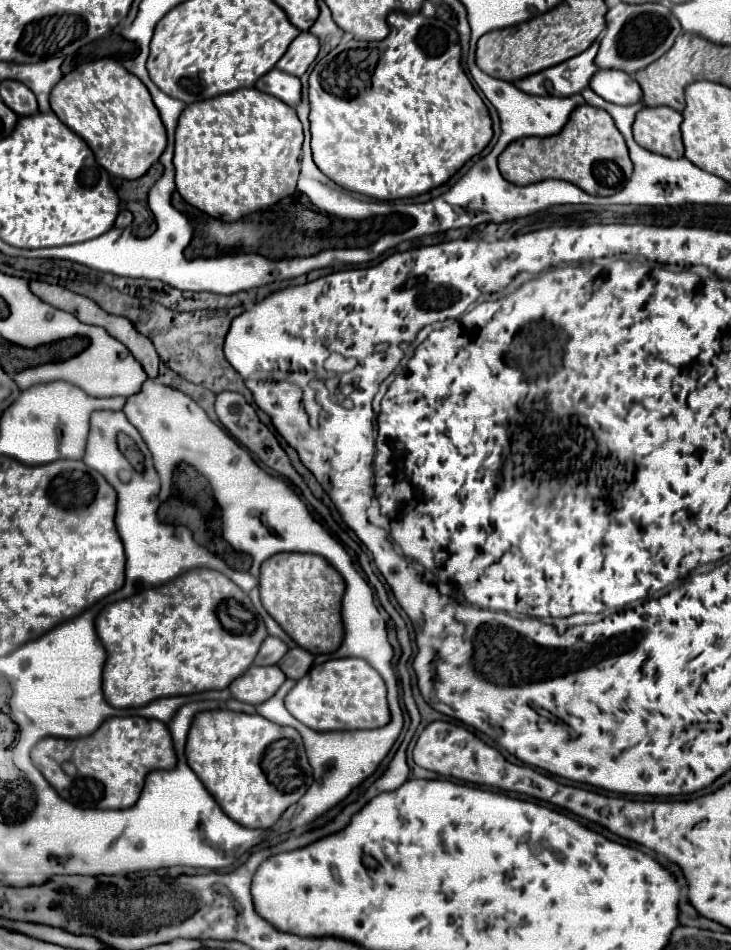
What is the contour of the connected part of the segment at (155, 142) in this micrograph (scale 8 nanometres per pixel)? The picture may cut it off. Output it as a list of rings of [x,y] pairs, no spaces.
[[[114,59],[84,63],[50,93],[52,111],[92,147],[96,161],[114,177],[140,179],[164,153],[166,129],[146,85]]]

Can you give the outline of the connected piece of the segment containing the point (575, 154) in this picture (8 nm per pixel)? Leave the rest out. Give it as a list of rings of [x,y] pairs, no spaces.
[[[578,105],[572,113],[568,123],[564,125],[564,129],[558,135],[552,137],[528,137],[528,139],[518,139],[514,143],[510,143],[498,157],[498,167],[500,173],[514,185],[530,185],[536,181],[544,181],[544,179],[562,179],[568,183],[578,185],[580,189],[584,189],[590,195],[614,195],[618,193],[628,177],[632,175],[632,161],[628,157],[628,147],[626,141],[622,137],[622,133],[616,129],[612,117],[598,107],[590,107],[590,105]]]

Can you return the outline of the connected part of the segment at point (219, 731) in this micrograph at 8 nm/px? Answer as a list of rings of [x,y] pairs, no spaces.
[[[230,709],[198,713],[188,731],[186,759],[190,769],[198,775],[198,779],[204,783],[204,787],[210,791],[210,795],[216,799],[222,811],[236,823],[250,829],[272,827],[280,819],[280,815],[292,803],[296,803],[312,785],[312,769],[308,765],[300,733],[292,727],[276,725],[258,713],[248,715]]]

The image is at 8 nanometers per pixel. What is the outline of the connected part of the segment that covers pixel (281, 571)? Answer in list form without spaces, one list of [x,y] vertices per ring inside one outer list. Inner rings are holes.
[[[276,553],[260,565],[260,601],[272,619],[306,651],[332,653],[342,643],[340,601],[344,581],[320,555]]]

